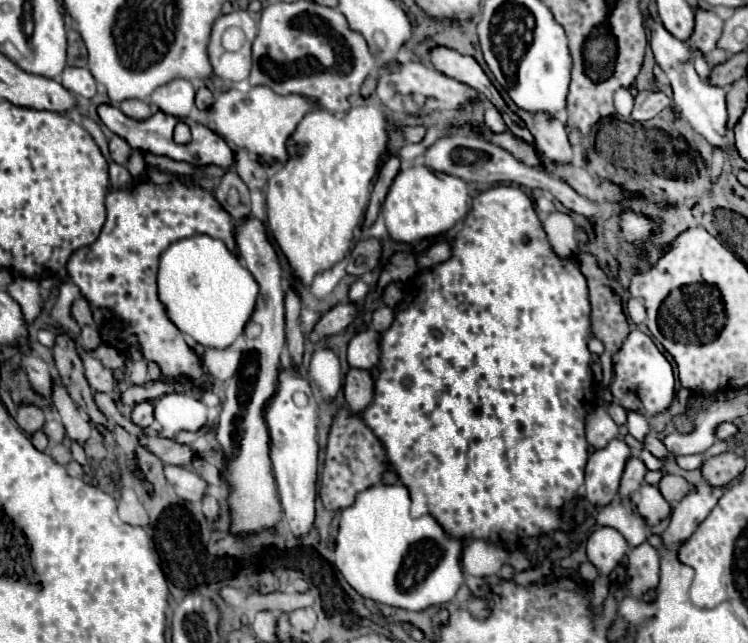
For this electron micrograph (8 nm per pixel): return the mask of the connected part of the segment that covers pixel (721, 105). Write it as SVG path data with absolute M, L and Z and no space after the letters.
M654 20L650 22L650 28L652 28L652 38L650 38L650 46L652 46L652 52L654 52L654 58L658 62L658 66L662 68L662 72L668 76L670 80L670 86L672 86L672 92L674 92L674 104L680 108L682 116L690 122L690 126L702 134L712 146L720 148L724 154L730 154L732 148L730 148L730 138L728 138L728 112L726 112L726 92L724 88L720 86L712 86L712 84L704 84L690 58L692 58L692 52L690 48L674 38L670 32L666 32L666 28L660 24L660 20Z

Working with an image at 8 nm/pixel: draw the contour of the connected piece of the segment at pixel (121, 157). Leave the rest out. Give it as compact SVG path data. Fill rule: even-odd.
M112 136L112 140L110 140L110 156L112 156L112 160L116 164L126 166L128 164L128 158L130 158L130 152L132 152L132 148L126 144L124 138Z

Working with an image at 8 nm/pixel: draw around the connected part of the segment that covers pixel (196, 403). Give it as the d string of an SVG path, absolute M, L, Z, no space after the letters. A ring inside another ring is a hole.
M170 392L154 400L154 418L160 424L160 434L174 438L180 430L198 430L208 420L208 408L194 394L178 394Z

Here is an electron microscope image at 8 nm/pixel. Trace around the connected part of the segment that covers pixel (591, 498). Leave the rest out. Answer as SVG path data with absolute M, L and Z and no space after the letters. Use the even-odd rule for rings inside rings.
M614 438L608 446L590 454L586 464L586 500L594 506L606 506L612 502L620 486L624 464L630 456L630 448L624 440Z

